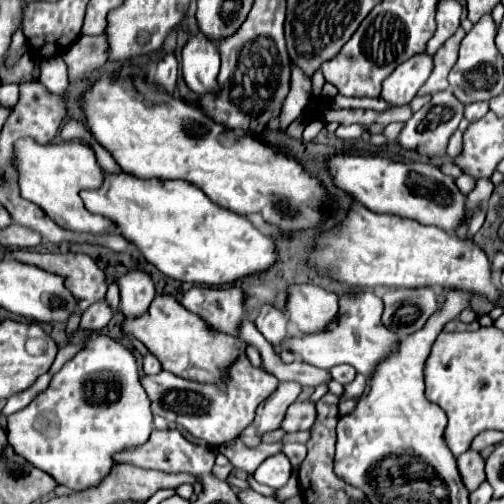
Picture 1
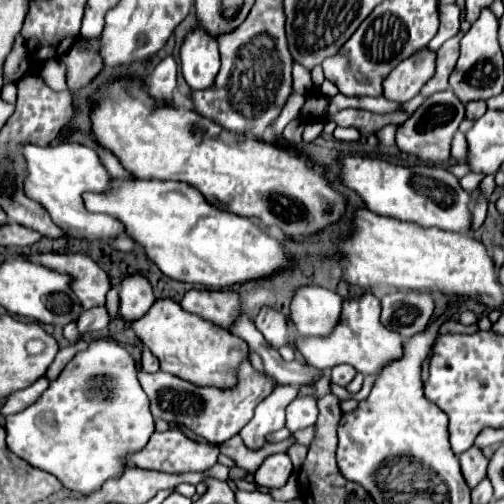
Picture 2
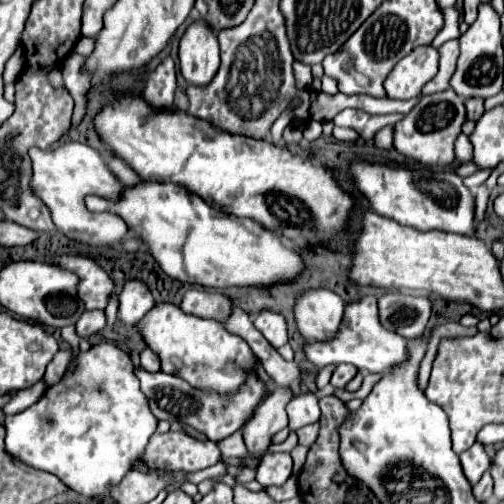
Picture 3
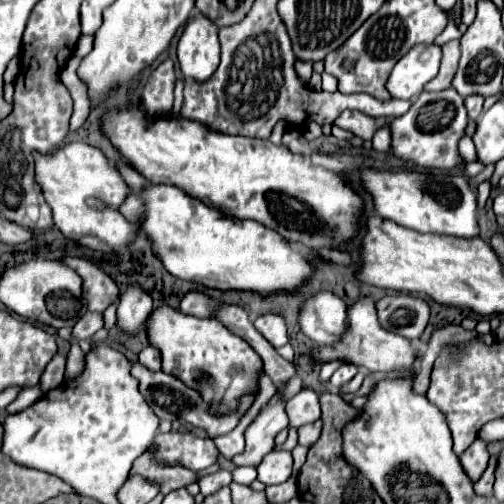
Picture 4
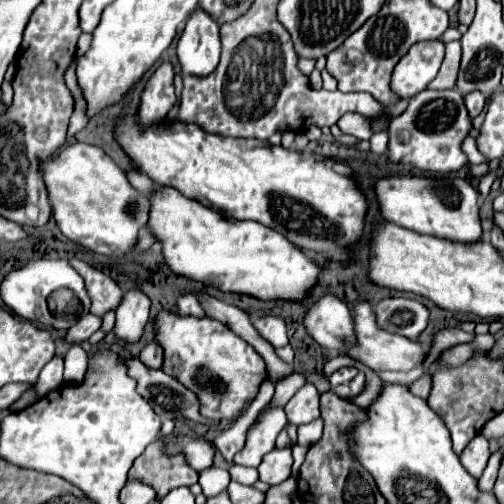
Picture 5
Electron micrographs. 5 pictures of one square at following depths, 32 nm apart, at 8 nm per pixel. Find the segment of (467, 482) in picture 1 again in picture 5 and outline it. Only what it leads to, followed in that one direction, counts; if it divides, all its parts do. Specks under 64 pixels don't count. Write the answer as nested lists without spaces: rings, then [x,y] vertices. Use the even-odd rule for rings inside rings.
[[[478,434],[476,440],[472,440],[466,450],[460,454],[460,462],[462,466],[468,470],[470,476],[474,478],[480,478],[486,464],[488,464],[488,458],[490,458],[490,450],[488,450],[488,440]]]

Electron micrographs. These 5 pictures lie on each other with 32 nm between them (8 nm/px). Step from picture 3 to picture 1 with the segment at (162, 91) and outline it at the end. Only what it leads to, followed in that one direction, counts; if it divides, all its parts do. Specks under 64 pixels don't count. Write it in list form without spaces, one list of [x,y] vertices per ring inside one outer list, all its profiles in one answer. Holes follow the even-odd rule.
[[[174,54],[164,56],[158,62],[158,70],[156,70],[156,84],[160,84],[160,88],[164,88],[168,94],[172,94],[172,90],[176,88],[176,76],[178,76],[178,62]]]

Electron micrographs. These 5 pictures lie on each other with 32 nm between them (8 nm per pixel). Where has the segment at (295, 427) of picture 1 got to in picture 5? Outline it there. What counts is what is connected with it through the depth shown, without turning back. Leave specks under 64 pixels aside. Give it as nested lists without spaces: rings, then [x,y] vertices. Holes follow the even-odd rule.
[[[304,384],[286,404],[286,416],[288,422],[294,426],[300,424],[308,424],[312,420],[316,420],[320,416],[320,408],[318,408],[318,392],[312,384]]]

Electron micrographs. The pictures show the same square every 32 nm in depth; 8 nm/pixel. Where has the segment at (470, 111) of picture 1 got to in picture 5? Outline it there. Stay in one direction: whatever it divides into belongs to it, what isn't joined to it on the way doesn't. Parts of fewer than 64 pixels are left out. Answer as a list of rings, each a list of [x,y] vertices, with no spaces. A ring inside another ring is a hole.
[[[472,92],[472,94],[464,96],[464,102],[466,102],[466,108],[468,108],[468,114],[470,114],[472,120],[482,112],[482,108],[484,108],[484,100],[486,100],[486,98],[484,98],[480,92]]]

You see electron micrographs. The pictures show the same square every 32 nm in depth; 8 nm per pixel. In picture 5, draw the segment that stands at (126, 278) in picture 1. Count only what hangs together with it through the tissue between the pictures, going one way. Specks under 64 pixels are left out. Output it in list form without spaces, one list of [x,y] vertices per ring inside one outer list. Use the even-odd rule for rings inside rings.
[[[128,290],[116,308],[114,332],[126,342],[136,342],[150,320],[150,298],[140,290]]]

